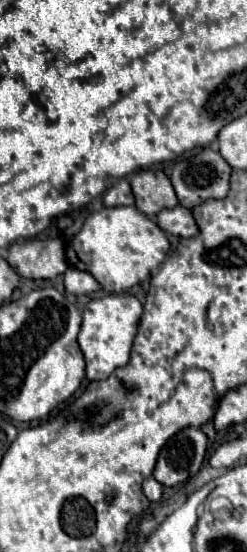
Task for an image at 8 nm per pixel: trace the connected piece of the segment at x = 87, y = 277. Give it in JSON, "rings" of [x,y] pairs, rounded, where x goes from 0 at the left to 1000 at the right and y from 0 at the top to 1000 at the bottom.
{"rings":[[[296,484],[263,491],[255,505],[263,505],[263,527],[287,534],[360,534],[360,531],[409,527],[409,513],[368,495],[344,495]]]}

